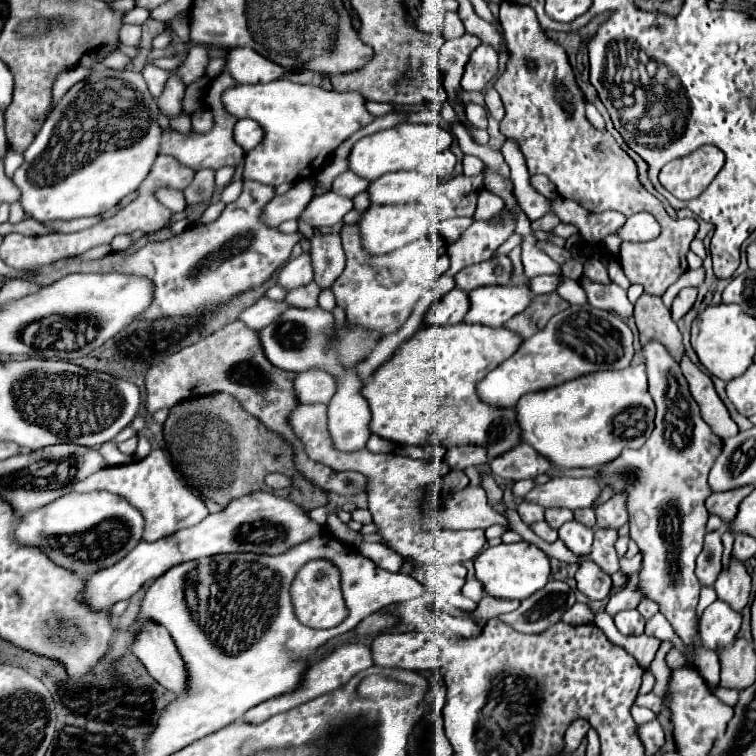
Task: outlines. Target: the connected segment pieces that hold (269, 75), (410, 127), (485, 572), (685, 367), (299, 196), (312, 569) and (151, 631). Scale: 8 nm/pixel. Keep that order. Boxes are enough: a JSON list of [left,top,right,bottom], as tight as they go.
[[226,48,286,84],[350,122,454,180],[474,540,550,600],[680,354,738,440],[262,180,314,226],[290,558,346,628],[132,622,186,694]]

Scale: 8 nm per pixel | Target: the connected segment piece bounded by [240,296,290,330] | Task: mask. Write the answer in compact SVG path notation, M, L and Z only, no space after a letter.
M262 296L256 304L252 304L250 308L246 308L240 314L240 320L254 330L262 330L266 324L270 324L274 318L278 318L278 314L282 314L286 308L290 308L290 306L284 300L276 302L276 300L270 300L268 296Z

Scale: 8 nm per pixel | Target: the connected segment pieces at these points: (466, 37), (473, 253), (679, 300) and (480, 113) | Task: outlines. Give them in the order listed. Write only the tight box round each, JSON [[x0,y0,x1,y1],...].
[[438,33,481,120],[446,208,516,276],[672,288,696,320],[466,104,488,128]]

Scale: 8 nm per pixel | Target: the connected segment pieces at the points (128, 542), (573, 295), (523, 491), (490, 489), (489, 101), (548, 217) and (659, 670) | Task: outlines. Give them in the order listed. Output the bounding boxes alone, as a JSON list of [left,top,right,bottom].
[[14,490,144,576],[558,278,586,304],[512,480,536,497],[482,474,504,504],[486,88,504,120],[532,212,560,232],[648,642,672,700]]

